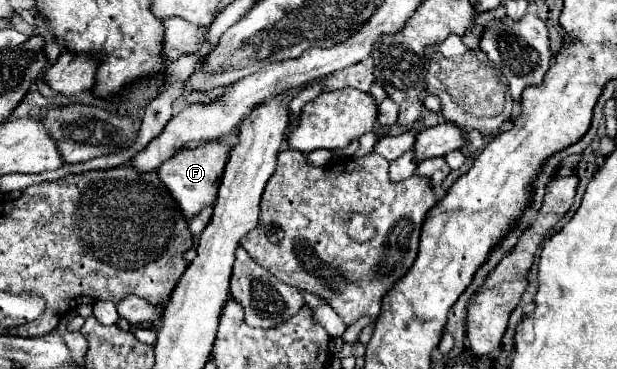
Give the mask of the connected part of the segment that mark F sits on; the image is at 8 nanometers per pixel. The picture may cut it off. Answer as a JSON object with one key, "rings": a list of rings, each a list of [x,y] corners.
{"rings":[[[219,141],[201,143],[193,149],[185,147],[185,151],[177,151],[177,155],[173,155],[173,159],[167,159],[157,169],[159,179],[167,185],[171,195],[177,199],[185,219],[193,219],[205,205],[215,203],[221,175],[229,161],[229,151],[231,151],[231,145],[227,145],[227,143],[219,143]]]}

